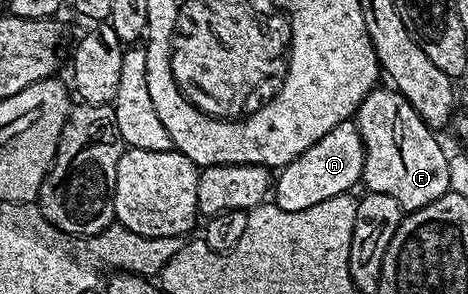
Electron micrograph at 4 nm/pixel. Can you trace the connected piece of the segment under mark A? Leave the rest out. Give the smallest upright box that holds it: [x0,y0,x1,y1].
[275,120,365,211]

